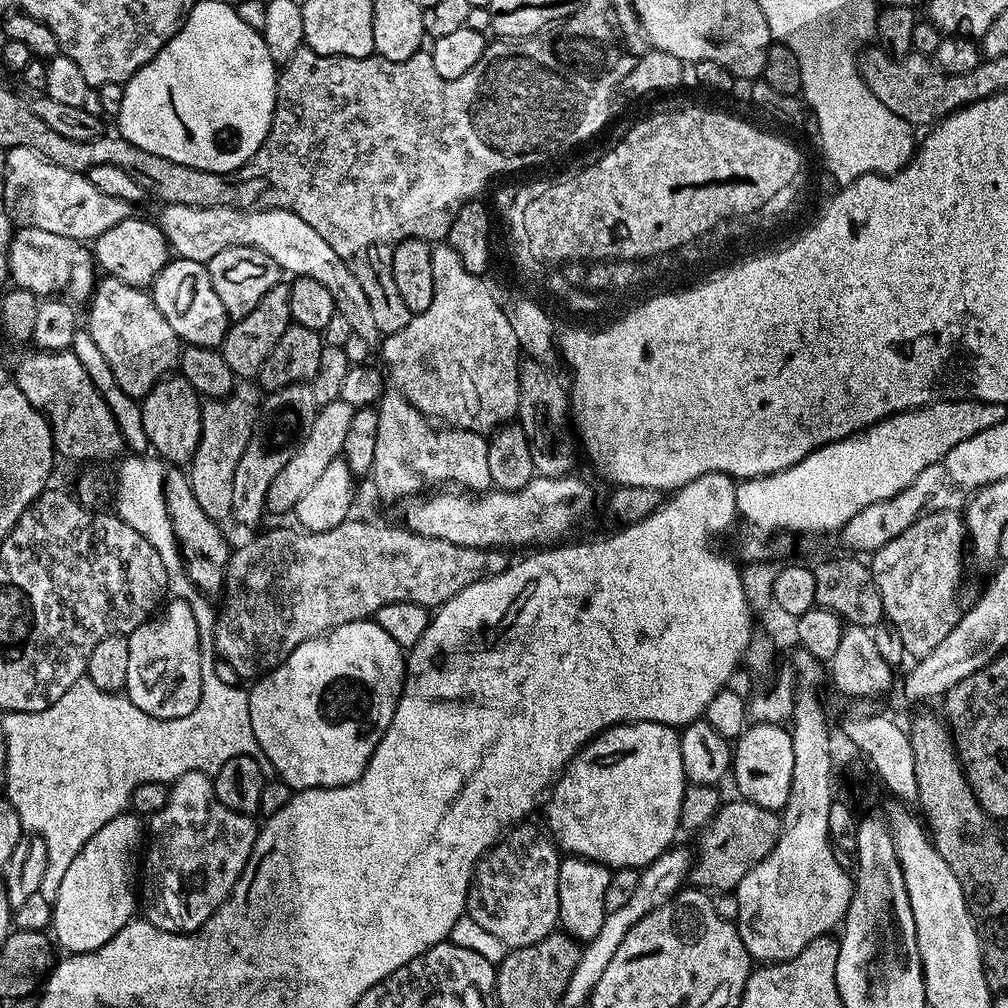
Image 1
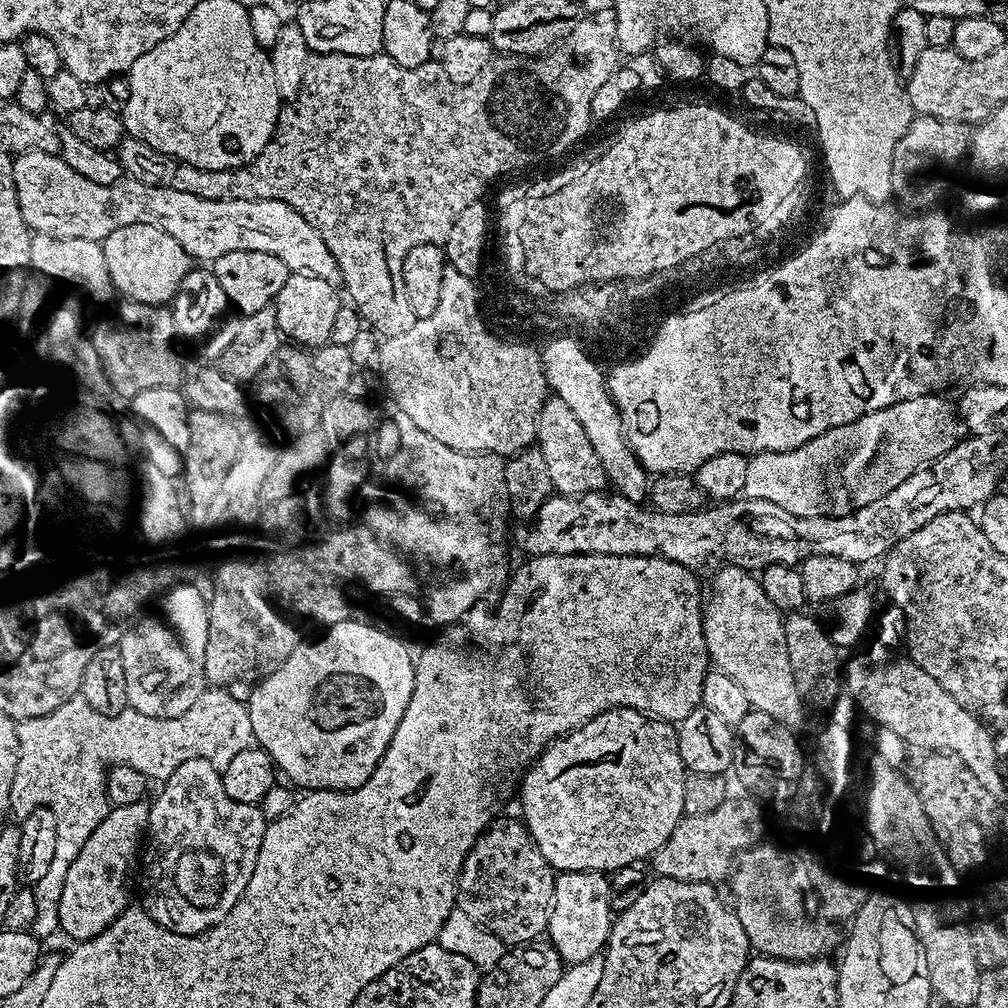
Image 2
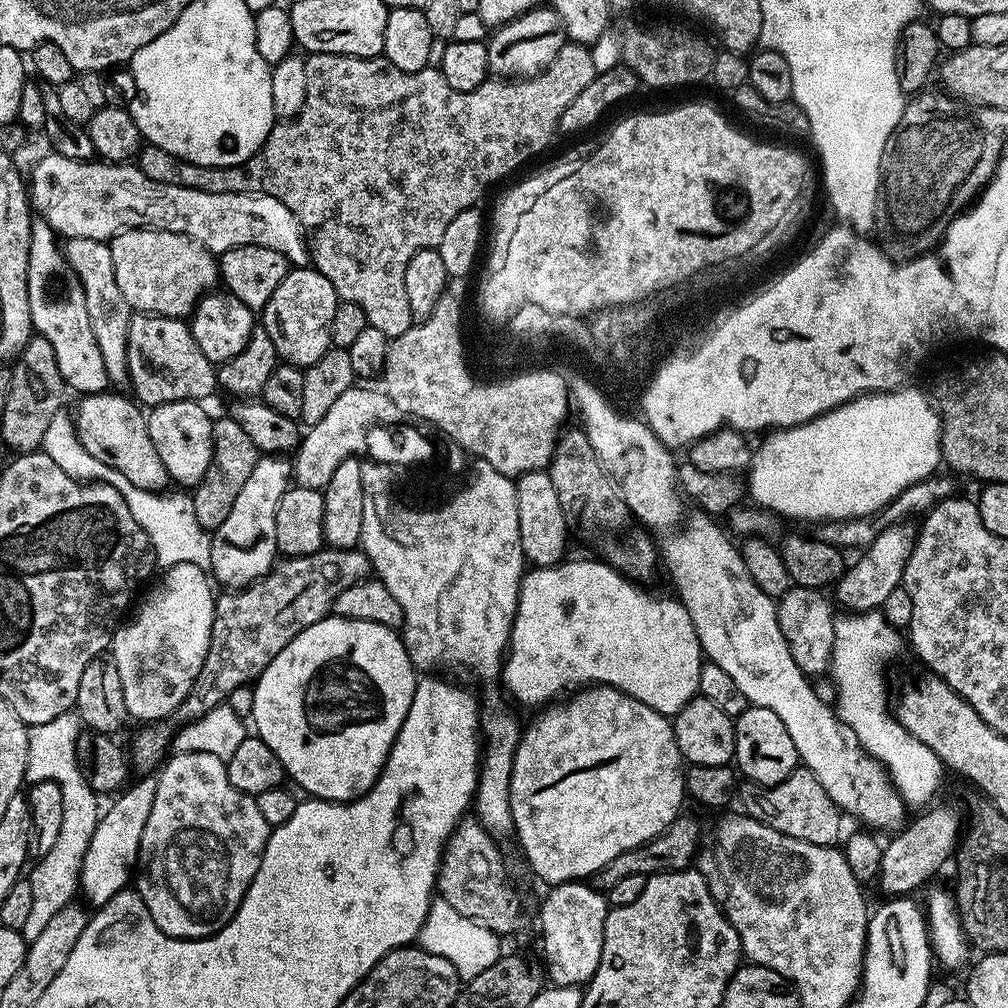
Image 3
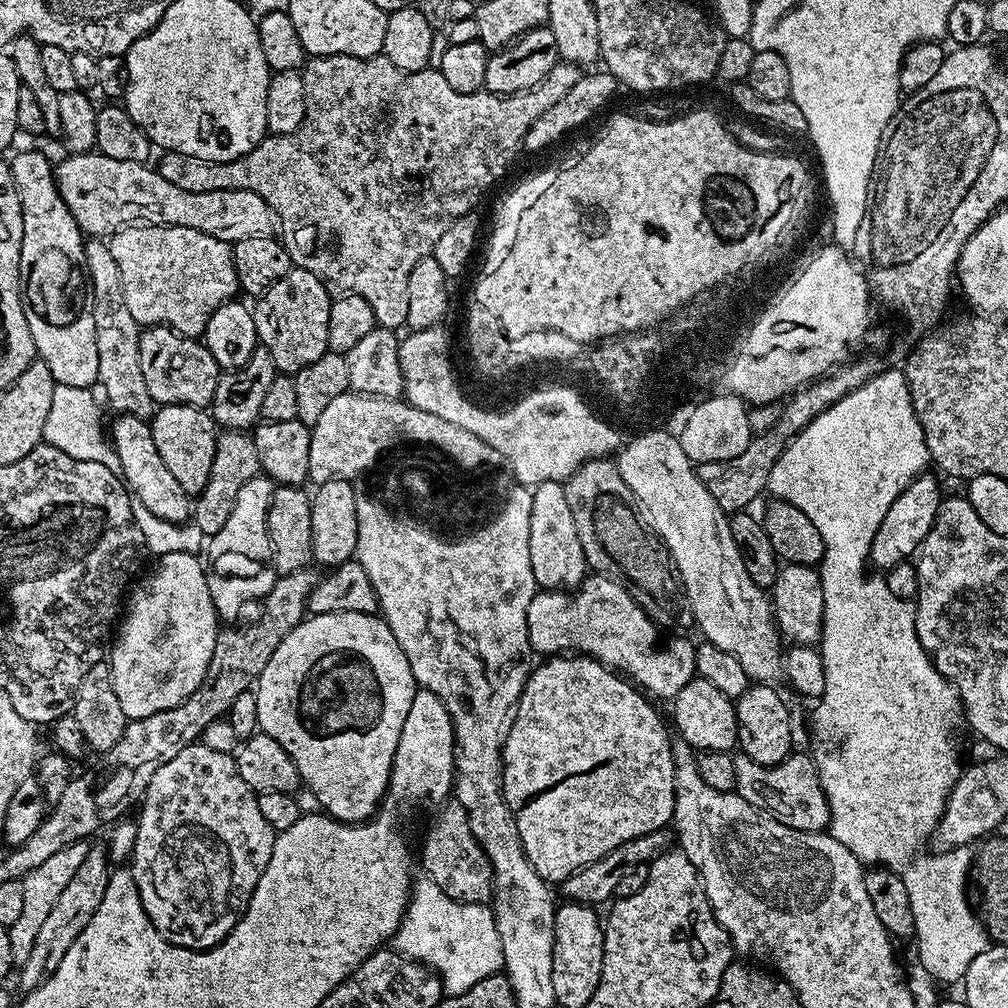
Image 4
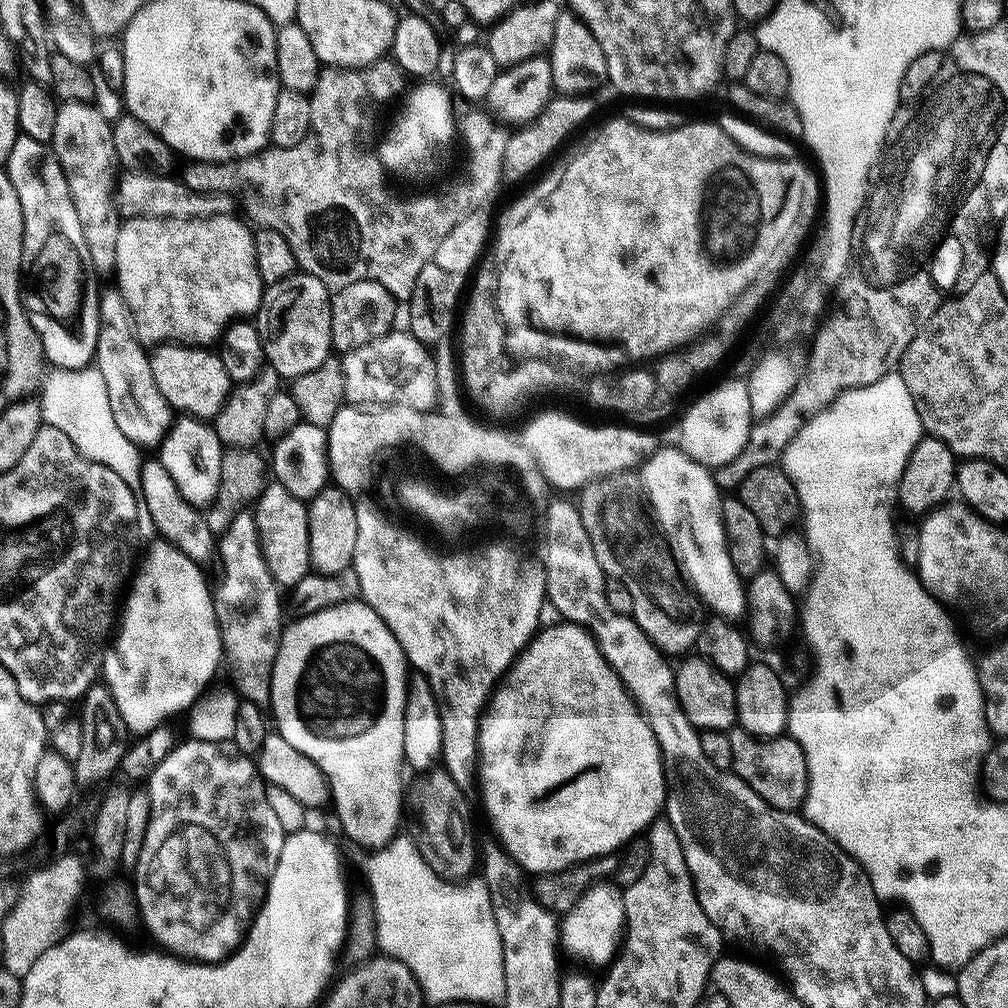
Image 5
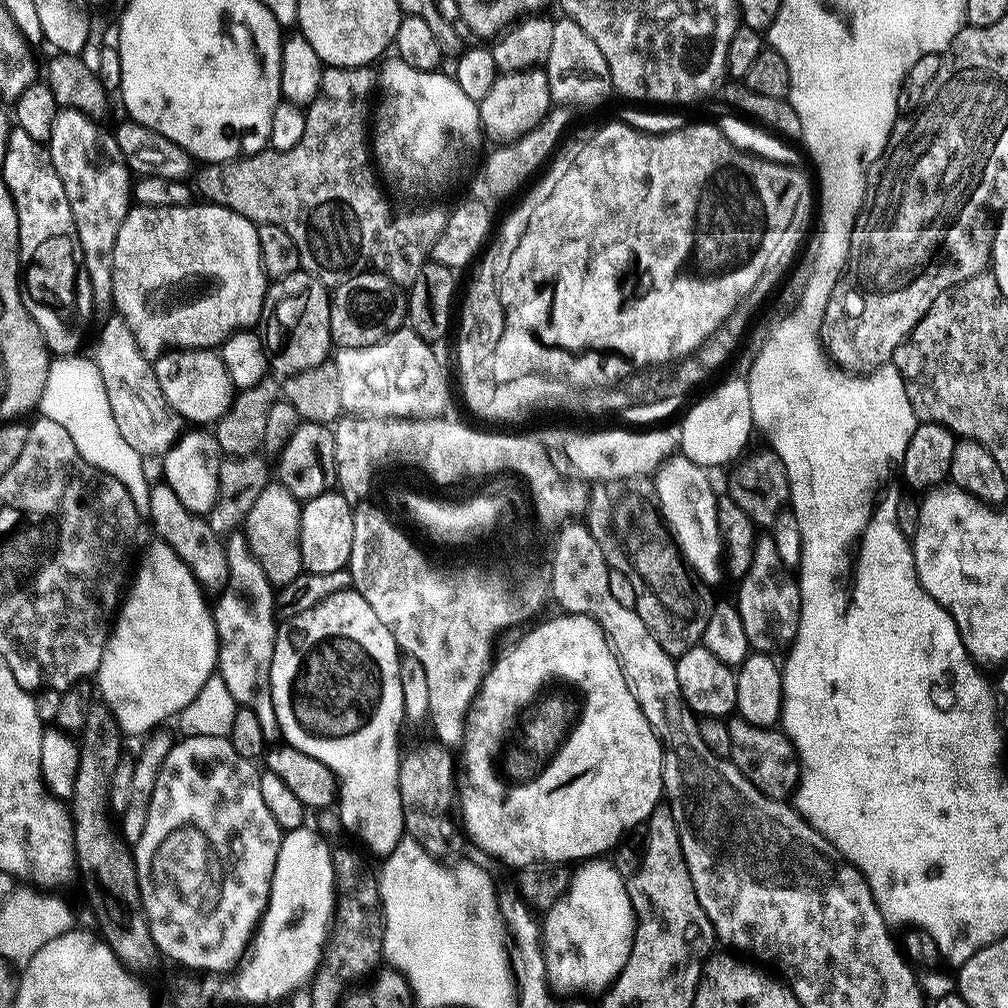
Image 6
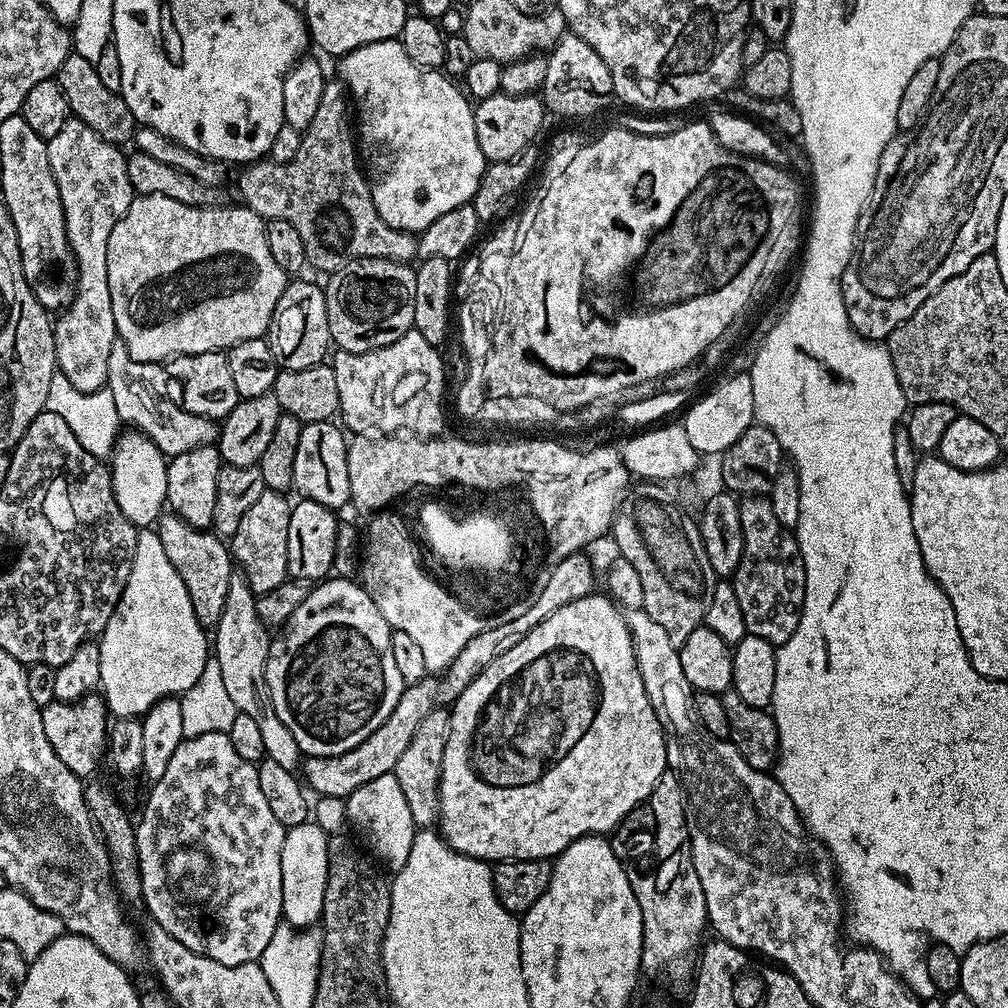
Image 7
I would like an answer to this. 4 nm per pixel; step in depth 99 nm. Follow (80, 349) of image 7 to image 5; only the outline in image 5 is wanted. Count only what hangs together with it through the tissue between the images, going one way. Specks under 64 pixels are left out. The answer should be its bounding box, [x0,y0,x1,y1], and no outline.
[51,101,121,274]

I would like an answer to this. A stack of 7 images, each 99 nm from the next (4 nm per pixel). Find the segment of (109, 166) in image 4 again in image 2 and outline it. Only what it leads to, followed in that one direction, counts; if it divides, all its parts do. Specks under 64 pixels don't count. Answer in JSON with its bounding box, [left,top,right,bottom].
[12,152,341,284]

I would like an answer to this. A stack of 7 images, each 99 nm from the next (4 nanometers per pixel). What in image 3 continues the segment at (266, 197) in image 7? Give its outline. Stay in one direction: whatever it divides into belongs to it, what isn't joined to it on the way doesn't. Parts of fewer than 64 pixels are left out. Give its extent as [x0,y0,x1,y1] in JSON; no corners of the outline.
[138,52,448,338]

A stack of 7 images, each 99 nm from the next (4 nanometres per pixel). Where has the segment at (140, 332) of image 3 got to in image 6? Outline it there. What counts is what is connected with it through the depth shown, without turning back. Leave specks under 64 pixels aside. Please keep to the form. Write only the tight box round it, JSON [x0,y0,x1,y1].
[154,348,234,425]

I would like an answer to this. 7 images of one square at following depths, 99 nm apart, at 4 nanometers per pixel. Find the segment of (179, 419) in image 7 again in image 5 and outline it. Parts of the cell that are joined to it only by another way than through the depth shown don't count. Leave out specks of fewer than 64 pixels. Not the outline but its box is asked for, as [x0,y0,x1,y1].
[94,287,174,446]

